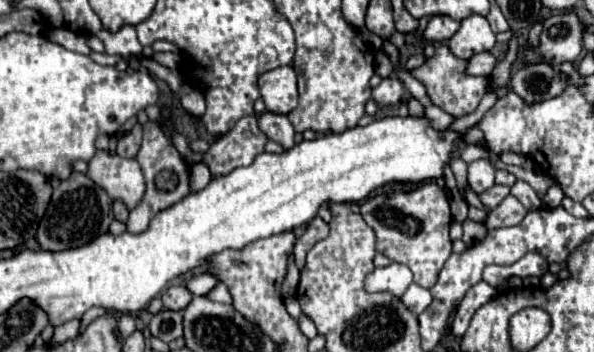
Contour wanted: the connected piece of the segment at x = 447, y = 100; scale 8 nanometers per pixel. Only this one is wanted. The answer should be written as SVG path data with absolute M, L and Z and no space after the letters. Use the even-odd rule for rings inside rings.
M439 45L435 49L435 55L431 59L427 59L419 69L411 71L411 75L417 77L427 87L427 93L435 105L439 105L441 109L445 109L447 113L451 113L455 117L463 117L477 109L477 105L479 105L481 97L487 93L487 85L489 85L489 81L485 77L469 77L465 73L465 65L467 65L467 61L461 61L445 45Z

